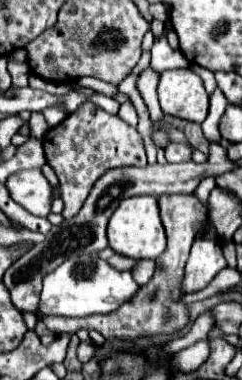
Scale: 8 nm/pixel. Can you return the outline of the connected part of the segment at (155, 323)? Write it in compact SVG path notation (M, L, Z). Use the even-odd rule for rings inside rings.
M162 195L158 197L160 203L160 217L166 229L168 247L166 251L154 259L156 271L148 285L140 287L140 291L132 297L132 301L126 301L118 311L108 315L88 315L84 319L68 319L68 317L44 317L42 321L52 333L76 333L80 327L94 329L106 337L106 341L124 339L124 341L136 341L140 337L156 337L156 335L172 335L186 327L188 323L188 305L182 303L182 289L180 281L184 279L184 265L196 235L196 229L202 229L206 219L206 209L194 195Z

